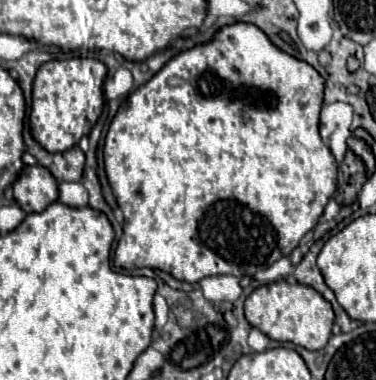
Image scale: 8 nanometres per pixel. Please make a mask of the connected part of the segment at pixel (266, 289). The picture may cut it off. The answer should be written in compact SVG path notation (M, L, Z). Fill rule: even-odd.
M278 280L266 286L258 286L244 304L246 320L260 328L268 338L278 342L294 342L308 350L322 350L328 344L334 324L334 312L326 298L322 298L312 286L298 282Z

